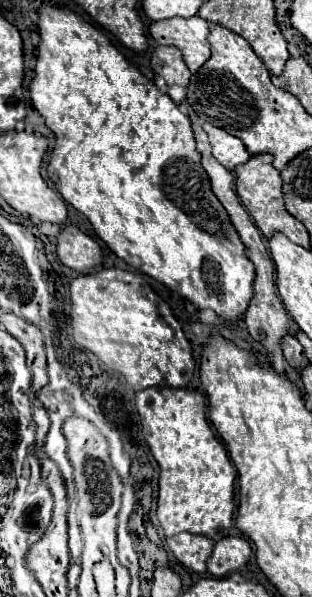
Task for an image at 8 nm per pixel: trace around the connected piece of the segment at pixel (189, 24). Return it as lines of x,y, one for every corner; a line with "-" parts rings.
200,16
170,18
150,24
150,36
156,44
176,46
182,50
184,62
190,72
196,72
210,58
208,22

